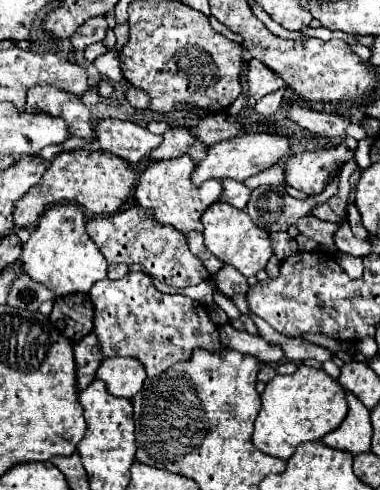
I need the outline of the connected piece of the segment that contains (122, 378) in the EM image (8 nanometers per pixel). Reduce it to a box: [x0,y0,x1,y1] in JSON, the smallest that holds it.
[96,357,146,399]

